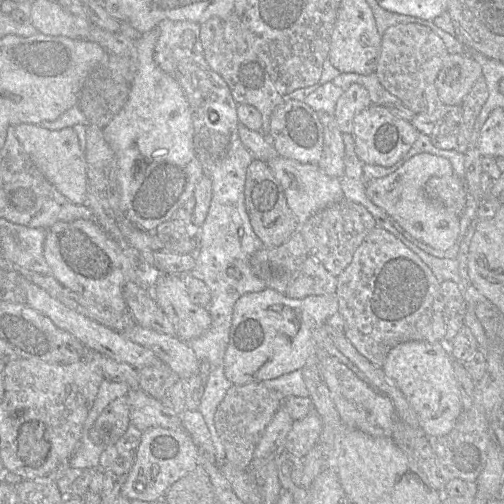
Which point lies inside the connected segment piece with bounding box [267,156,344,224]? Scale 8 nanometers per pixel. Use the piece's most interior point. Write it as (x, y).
(307, 189)

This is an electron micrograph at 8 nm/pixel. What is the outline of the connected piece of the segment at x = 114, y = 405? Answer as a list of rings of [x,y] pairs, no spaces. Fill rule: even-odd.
[[[127,395],[112,401],[90,430],[91,440],[102,447],[114,446],[131,424]]]

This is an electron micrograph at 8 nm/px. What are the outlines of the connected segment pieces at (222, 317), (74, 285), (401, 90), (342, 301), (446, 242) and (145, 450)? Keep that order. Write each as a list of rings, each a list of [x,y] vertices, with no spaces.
[[[162,20],[158,27],[160,28],[160,36],[154,48],[154,61],[160,69],[173,76],[182,87],[190,108],[195,152],[203,174],[209,177],[212,183],[212,197],[206,218],[201,226],[192,229],[190,227],[190,236],[196,238],[198,246],[194,253],[195,266],[189,272],[190,276],[202,280],[210,289],[211,300],[206,309],[209,312],[211,324],[201,336],[190,341],[190,345],[196,354],[198,363],[207,361],[210,367],[198,411],[203,415],[209,428],[216,451],[217,464],[220,464],[227,462],[227,460],[224,445],[215,428],[214,417],[219,404],[233,385],[225,376],[224,356],[229,340],[234,304],[242,295],[260,292],[266,288],[265,283],[254,274],[250,266],[251,256],[262,248],[260,239],[255,235],[251,227],[245,207],[246,172],[254,157],[243,145],[238,135],[238,104],[234,101],[225,80],[213,71],[205,60],[204,49],[200,41],[201,25],[190,21]]]
[[[94,220],[56,222],[47,229],[43,254],[52,276],[63,287],[118,313],[127,313],[123,296],[126,283],[140,282],[153,291],[155,275],[160,273],[155,268],[142,273],[138,269],[140,261],[137,254],[109,237]]]
[[[414,23],[396,24],[382,34],[380,55],[374,74],[381,85],[396,96],[403,106],[415,114],[427,114],[439,123],[446,106],[438,96],[435,82],[448,55],[442,39],[429,27]]]
[[[375,227],[353,255],[351,263],[337,276],[335,291],[338,312],[345,321],[344,334],[357,351],[377,367],[382,367],[389,351],[406,341],[440,342],[446,333],[445,305],[441,283],[422,259],[385,229]]]
[[[430,153],[412,156],[396,171],[366,184],[366,194],[390,218],[393,226],[405,237],[409,235],[434,249],[446,251],[456,242],[460,231],[460,217],[448,210],[441,202],[432,202],[424,193],[424,185],[431,177],[454,173],[451,162]]]
[[[153,427],[143,431],[135,452],[135,461],[123,484],[120,495],[131,500],[154,501],[163,498],[177,480],[199,465],[200,450],[191,435],[183,428]]]

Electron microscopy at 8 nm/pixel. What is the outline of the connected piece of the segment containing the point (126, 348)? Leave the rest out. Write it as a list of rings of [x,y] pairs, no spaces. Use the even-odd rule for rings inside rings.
[[[24,275],[21,276],[21,285],[27,295],[26,305],[48,317],[58,328],[71,333],[86,347],[98,351],[115,361],[130,364],[137,370],[161,361],[152,350],[134,343],[122,333],[67,307],[58,299],[51,296],[45,289],[32,283]]]

